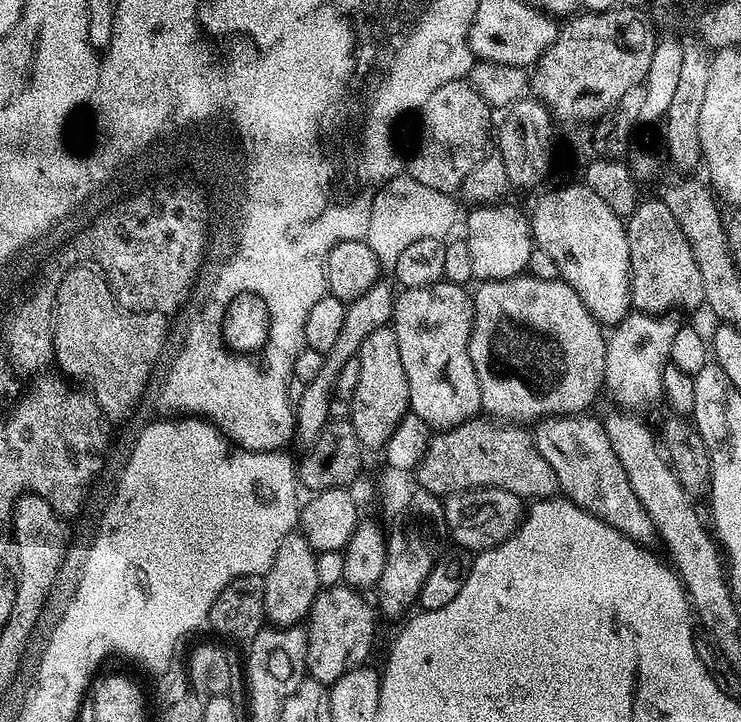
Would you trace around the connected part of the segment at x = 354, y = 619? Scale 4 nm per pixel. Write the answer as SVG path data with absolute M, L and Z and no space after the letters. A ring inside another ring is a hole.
M337 586L321 590L306 620L308 634L307 675L313 680L331 686L336 680L365 663L372 652L372 639L376 636L376 616L372 608L363 600L359 591L347 586Z

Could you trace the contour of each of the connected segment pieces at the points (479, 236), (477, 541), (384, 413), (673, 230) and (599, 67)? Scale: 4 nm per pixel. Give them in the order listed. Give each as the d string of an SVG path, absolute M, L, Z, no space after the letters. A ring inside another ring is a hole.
M508 202L476 206L471 211L466 239L470 246L470 258L474 261L475 279L480 282L508 280L521 275L527 269L534 247L529 217L511 208Z
M468 488L465 492L453 492L444 500L444 521L448 527L447 535L460 548L471 554L487 552L496 548L503 540L515 536L522 519L522 501L510 490L497 488Z
M391 326L374 330L374 334L362 342L358 357L361 365L358 386L352 396L350 422L365 450L380 450L387 444L390 434L394 434L398 422L402 422L402 418L410 412L406 370L402 370L402 353L398 350L395 330Z
M659 198L641 199L639 206L627 217L628 245L630 246L630 304L635 311L668 314L671 308L696 308L704 304L702 274L694 262L694 250L682 234L682 226L670 214L670 209Z
M630 8L588 12L572 18L577 20L569 19L569 24L559 29L554 46L534 68L535 95L553 117L576 122L599 121L612 112L628 90L645 83L658 32L640 14Z

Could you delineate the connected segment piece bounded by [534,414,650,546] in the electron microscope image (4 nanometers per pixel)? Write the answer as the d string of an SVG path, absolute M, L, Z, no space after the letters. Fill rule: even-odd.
M588 415L549 416L541 419L534 428L538 450L542 458L550 462L550 470L554 470L559 491L567 499L594 518L605 520L611 528L635 540L637 544L647 545L650 521L646 510L638 502L638 496L630 486L630 478L626 478L626 470L622 470L614 454L614 446L610 446L610 438L603 423L597 417L595 420Z

